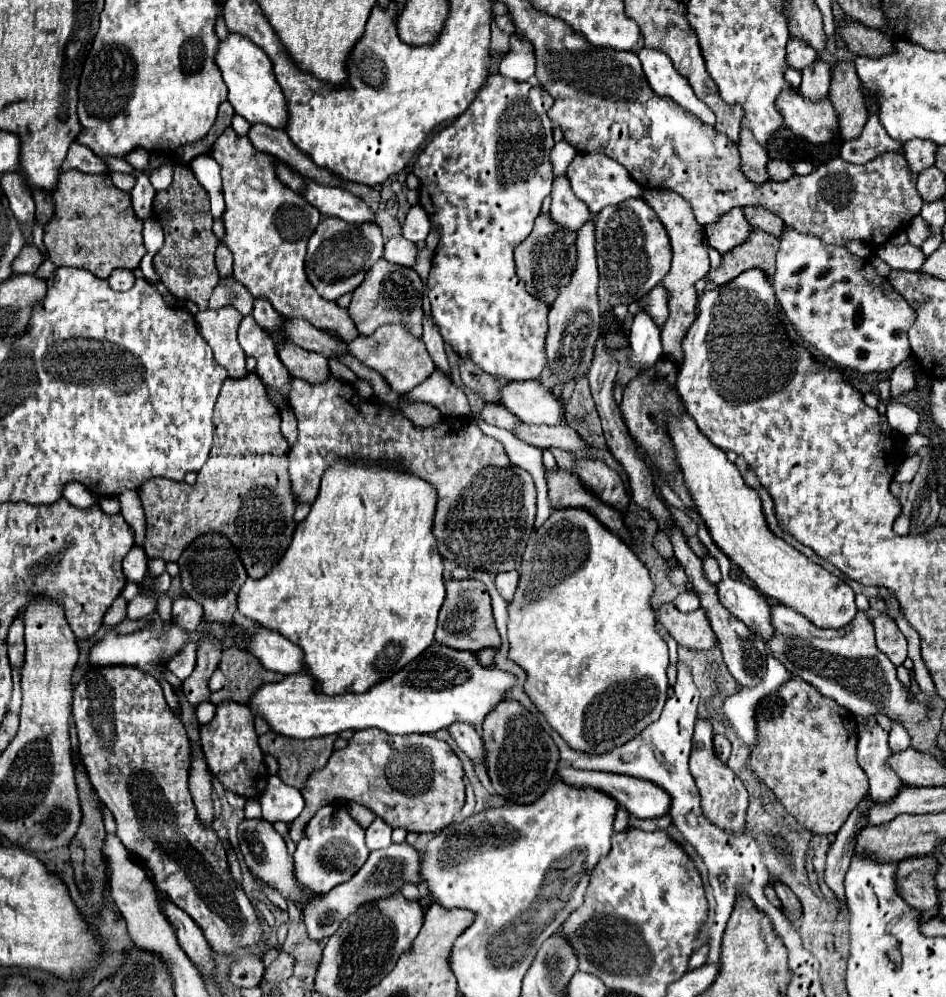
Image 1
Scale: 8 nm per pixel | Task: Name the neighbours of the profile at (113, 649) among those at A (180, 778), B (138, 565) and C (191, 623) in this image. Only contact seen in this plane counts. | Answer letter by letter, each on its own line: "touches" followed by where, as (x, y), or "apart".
A: touches (147, 674)
B: apart
C: touches (183, 627)

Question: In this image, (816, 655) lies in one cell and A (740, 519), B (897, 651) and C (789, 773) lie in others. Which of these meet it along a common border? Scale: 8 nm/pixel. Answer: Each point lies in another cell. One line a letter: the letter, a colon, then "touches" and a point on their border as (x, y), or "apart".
A: touches (813, 622)
B: touches (877, 645)
C: touches (825, 695)

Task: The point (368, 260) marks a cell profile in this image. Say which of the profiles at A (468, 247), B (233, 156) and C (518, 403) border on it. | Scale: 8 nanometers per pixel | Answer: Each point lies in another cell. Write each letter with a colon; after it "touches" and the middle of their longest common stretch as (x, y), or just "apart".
A: apart
B: touches (304, 267)
C: apart

